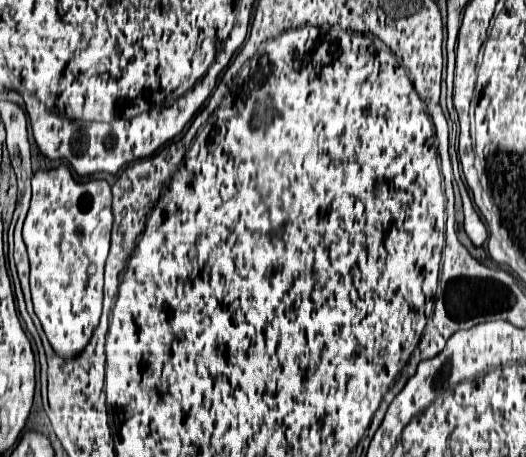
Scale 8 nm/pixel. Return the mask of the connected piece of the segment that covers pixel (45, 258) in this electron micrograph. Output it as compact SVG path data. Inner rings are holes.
M67 166L53 170L39 170L33 174L33 198L23 224L23 240L27 246L30 263L29 283L33 294L35 314L43 324L49 344L61 358L75 358L89 344L101 318L103 304L103 274L105 260L111 246L111 186L105 180L77 182ZM89 266L95 266L95 274L89 274Z

